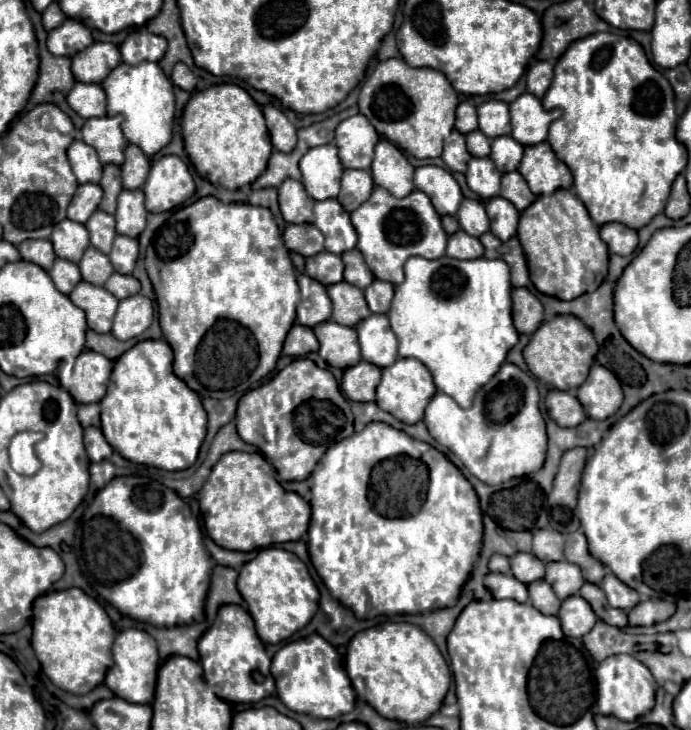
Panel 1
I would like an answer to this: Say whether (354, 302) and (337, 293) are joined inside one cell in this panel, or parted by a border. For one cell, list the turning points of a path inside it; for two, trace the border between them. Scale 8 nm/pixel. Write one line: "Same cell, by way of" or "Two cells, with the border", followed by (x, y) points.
Same cell, by way of (344, 287)

